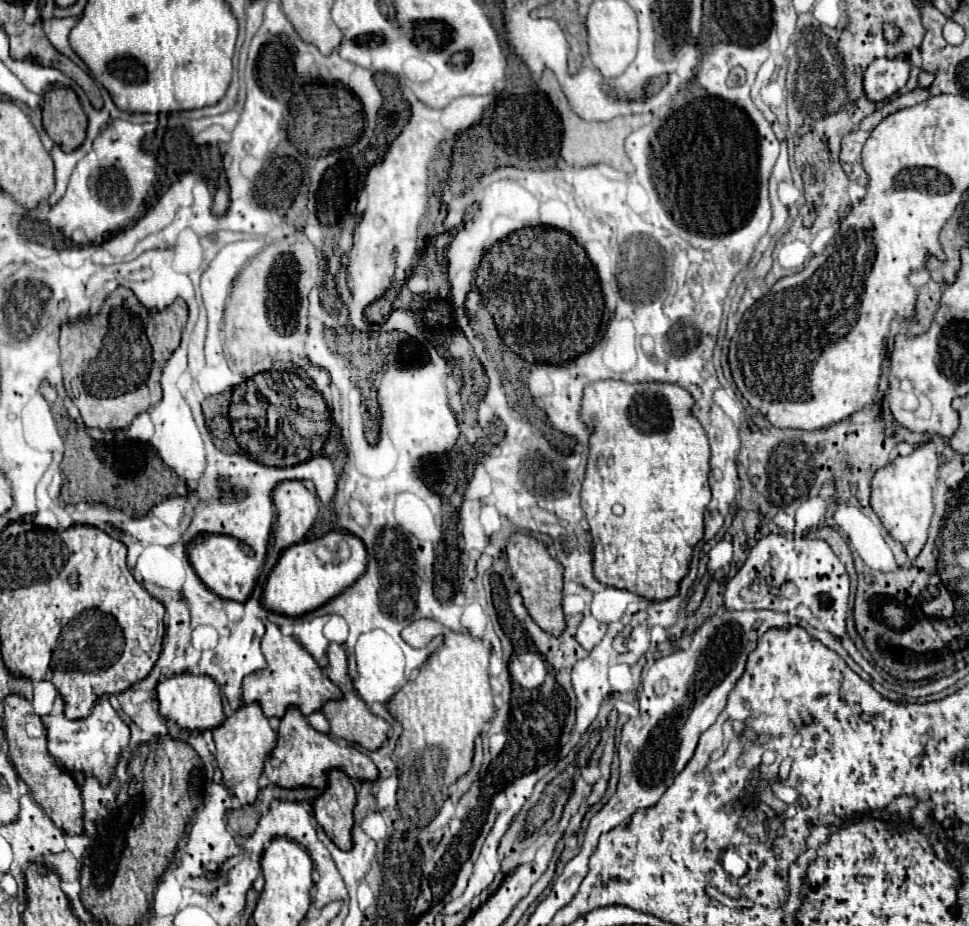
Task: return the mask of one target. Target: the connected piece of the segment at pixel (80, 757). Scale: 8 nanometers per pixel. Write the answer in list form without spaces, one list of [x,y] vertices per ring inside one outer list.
[[[57,694],[53,704],[53,710],[45,716],[41,716],[43,726],[47,730],[49,740],[49,754],[65,768],[65,770],[81,770],[85,774],[93,774],[101,784],[107,784],[113,768],[117,764],[117,758],[121,754],[121,748],[129,744],[129,726],[121,720],[119,712],[113,710],[107,698],[99,698],[91,714],[81,720],[69,720],[63,714],[63,698]]]

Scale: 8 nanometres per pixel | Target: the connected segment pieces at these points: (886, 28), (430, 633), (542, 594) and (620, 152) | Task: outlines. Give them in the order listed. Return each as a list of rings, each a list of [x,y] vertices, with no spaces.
[[[885,22],[883,24],[883,36],[885,36],[885,40],[889,42],[889,44],[895,44],[899,38],[901,38],[901,28],[897,26],[897,24],[893,24],[893,22]]]
[[[415,620],[401,632],[403,640],[413,648],[421,648],[429,644],[431,638],[437,634],[445,634],[445,628],[435,620]]]
[[[515,532],[509,538],[507,544],[507,556],[509,556],[509,568],[519,584],[519,594],[523,596],[523,604],[529,610],[531,618],[549,634],[559,636],[565,630],[563,610],[561,610],[561,590],[563,590],[563,566],[549,556],[543,542],[535,540],[529,534]]]
[[[545,70],[539,80],[539,90],[543,90],[553,106],[559,110],[563,120],[563,142],[561,142],[561,158],[571,166],[589,166],[589,164],[609,164],[609,166],[629,166],[629,158],[625,154],[625,138],[637,128],[637,116],[617,116],[609,122],[587,122],[581,120],[569,102],[551,70]]]

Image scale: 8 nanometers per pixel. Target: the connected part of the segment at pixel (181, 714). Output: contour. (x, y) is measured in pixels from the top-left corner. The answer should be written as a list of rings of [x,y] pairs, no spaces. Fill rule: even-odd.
[[[183,672],[165,678],[157,686],[157,700],[161,704],[159,712],[165,718],[175,720],[177,726],[185,730],[207,730],[207,728],[215,728],[217,724],[221,724],[221,720],[225,720],[219,686],[211,676],[195,676],[191,672]]]

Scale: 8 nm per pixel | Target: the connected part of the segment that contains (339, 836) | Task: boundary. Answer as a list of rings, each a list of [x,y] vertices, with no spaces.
[[[337,768],[327,772],[327,786],[313,802],[313,814],[317,824],[341,850],[351,848],[355,790],[349,776]]]

